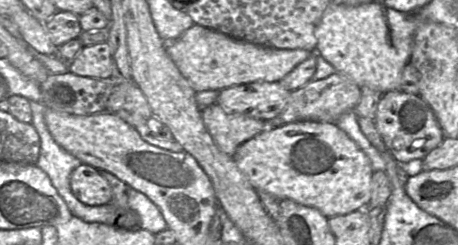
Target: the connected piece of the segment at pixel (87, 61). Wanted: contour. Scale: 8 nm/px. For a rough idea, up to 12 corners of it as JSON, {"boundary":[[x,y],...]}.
{"boundary":[[107,42],[83,46],[68,71],[111,79]]}

